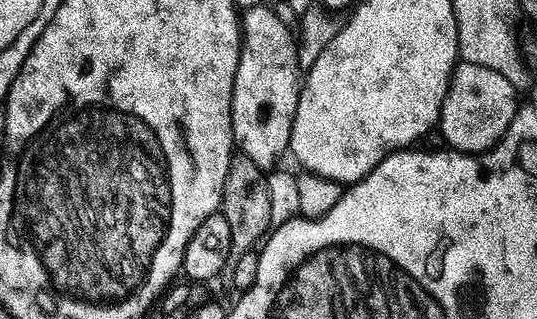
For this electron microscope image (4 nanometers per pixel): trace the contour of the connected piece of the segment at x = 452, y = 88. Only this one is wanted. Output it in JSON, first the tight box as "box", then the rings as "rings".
{"box":[440,62,520,153],"rings":[[[459,62],[450,78],[442,106],[440,129],[446,138],[446,147],[467,153],[489,151],[504,137],[508,125],[512,125],[512,117],[520,106],[518,95],[508,77],[500,77],[496,69]]]}

